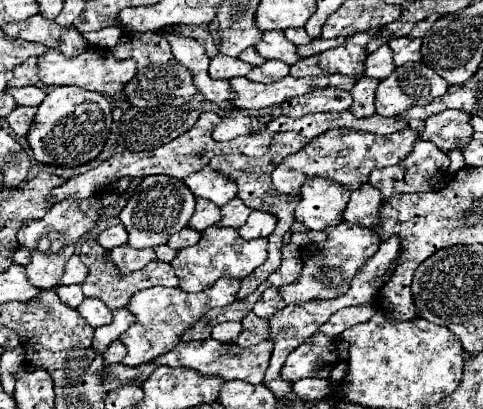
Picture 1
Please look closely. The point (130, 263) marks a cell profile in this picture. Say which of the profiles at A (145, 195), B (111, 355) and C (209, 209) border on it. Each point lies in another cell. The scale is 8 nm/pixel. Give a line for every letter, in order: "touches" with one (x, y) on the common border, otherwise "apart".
A: touches (138, 248)
B: apart
C: apart

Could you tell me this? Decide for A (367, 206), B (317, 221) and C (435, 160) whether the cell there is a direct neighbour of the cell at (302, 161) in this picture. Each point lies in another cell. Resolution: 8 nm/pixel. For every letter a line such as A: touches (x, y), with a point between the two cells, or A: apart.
A: touches (360, 186)
B: touches (328, 181)
C: touches (392, 164)

